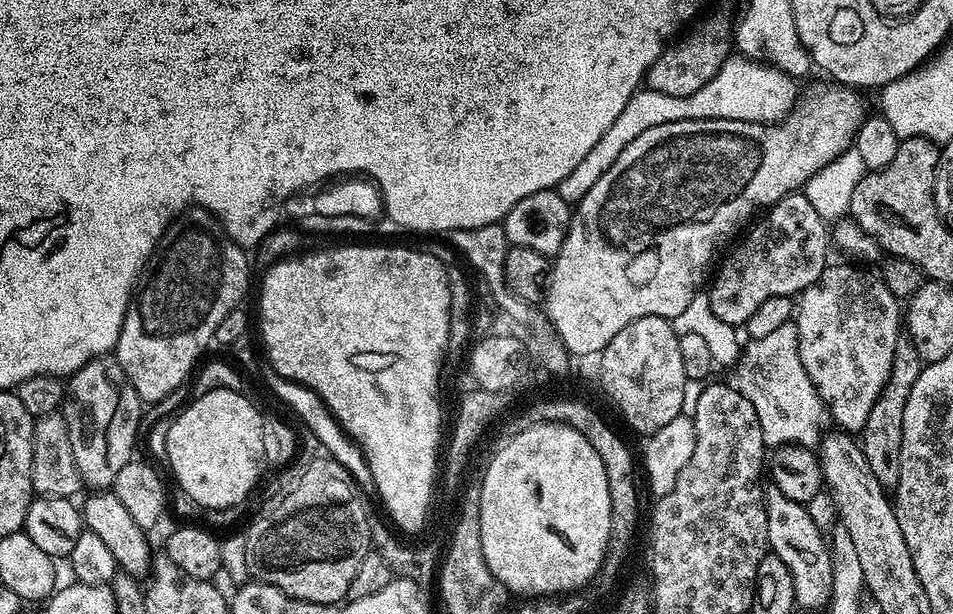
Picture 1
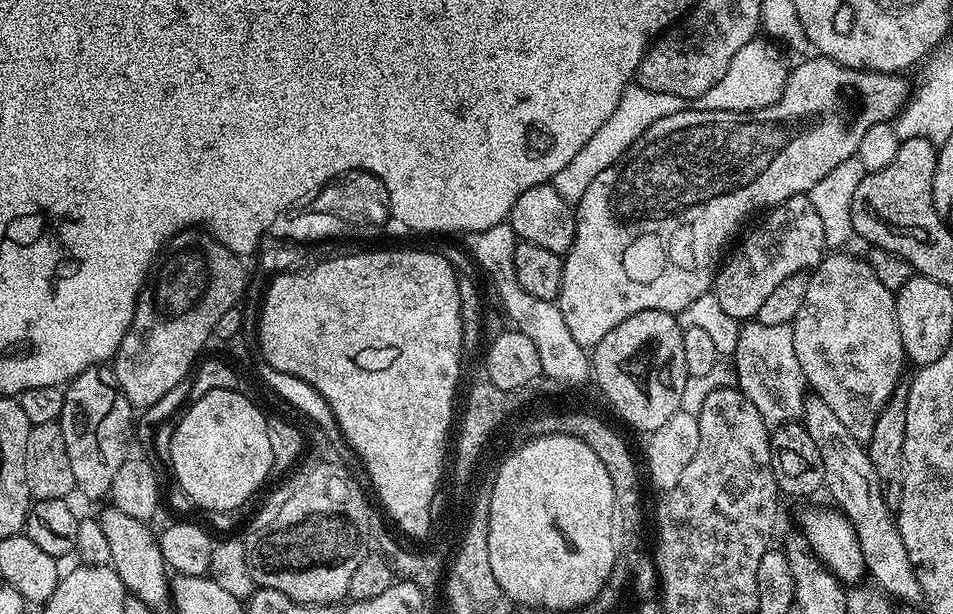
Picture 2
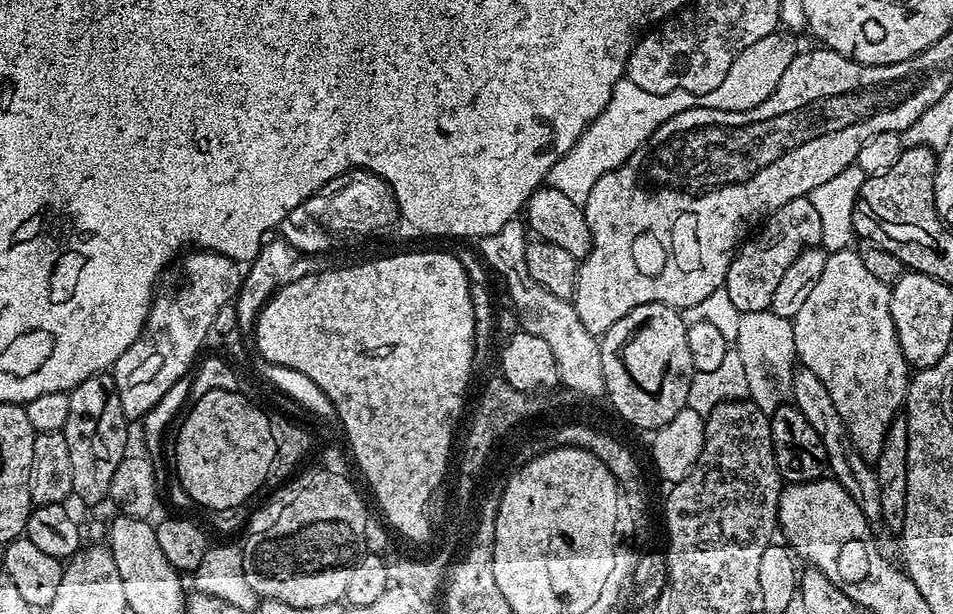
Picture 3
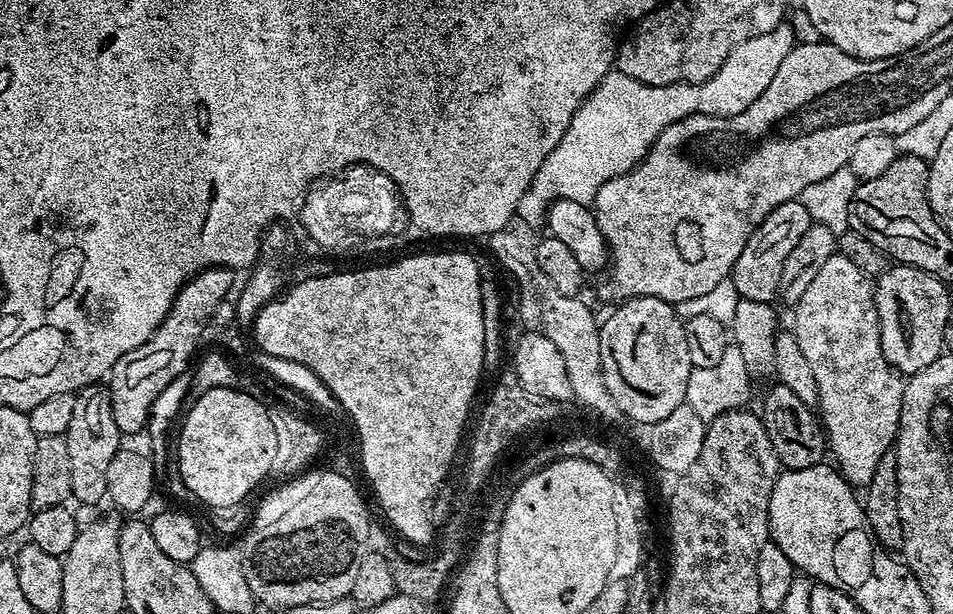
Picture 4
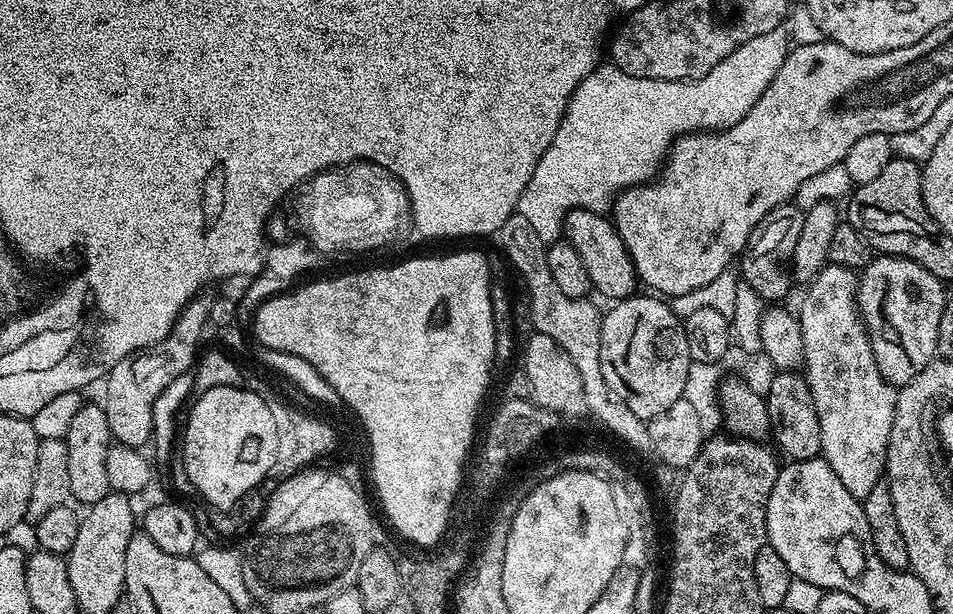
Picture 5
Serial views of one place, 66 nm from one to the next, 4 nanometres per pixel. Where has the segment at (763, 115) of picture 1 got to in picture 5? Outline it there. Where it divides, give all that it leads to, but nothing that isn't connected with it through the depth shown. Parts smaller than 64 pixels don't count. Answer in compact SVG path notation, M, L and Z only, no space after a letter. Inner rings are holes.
M781 26L758 38L750 38L750 42L738 46L738 50L718 62L718 66L701 80L634 78L634 74L626 74L611 62L597 64L574 90L554 140L534 166L534 174L530 174L530 182L526 182L526 190L522 190L522 198L516 204L518 215L530 222L545 246L555 244L561 239L568 212L575 208L591 212L611 209L616 197L625 188L647 184L659 173L668 149L679 136L685 136L687 132L733 128L739 120L746 118L750 106L762 98L766 86L774 82L774 74L778 74L782 62L786 62L790 51L786 29Z

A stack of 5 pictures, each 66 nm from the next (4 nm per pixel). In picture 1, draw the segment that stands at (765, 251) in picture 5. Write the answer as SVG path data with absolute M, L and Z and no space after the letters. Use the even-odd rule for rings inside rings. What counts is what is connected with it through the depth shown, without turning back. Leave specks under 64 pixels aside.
M797 190L790 196L784 196L777 204L771 205L763 216L764 221L725 258L712 284L711 311L726 324L744 326L763 303L779 296L803 294L811 284L819 282L820 275L824 273L824 255L828 252L828 244L830 248L830 224L822 218L822 214L818 214L818 210L814 210L803 191Z

